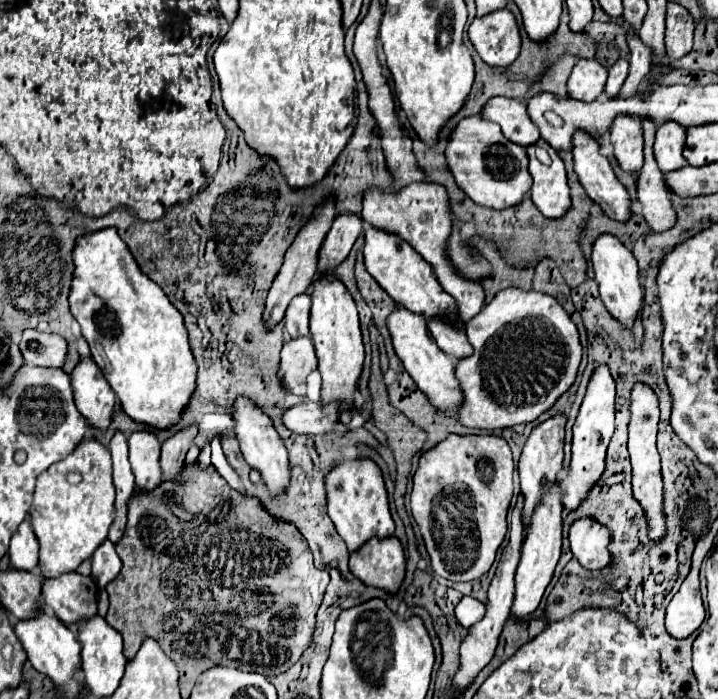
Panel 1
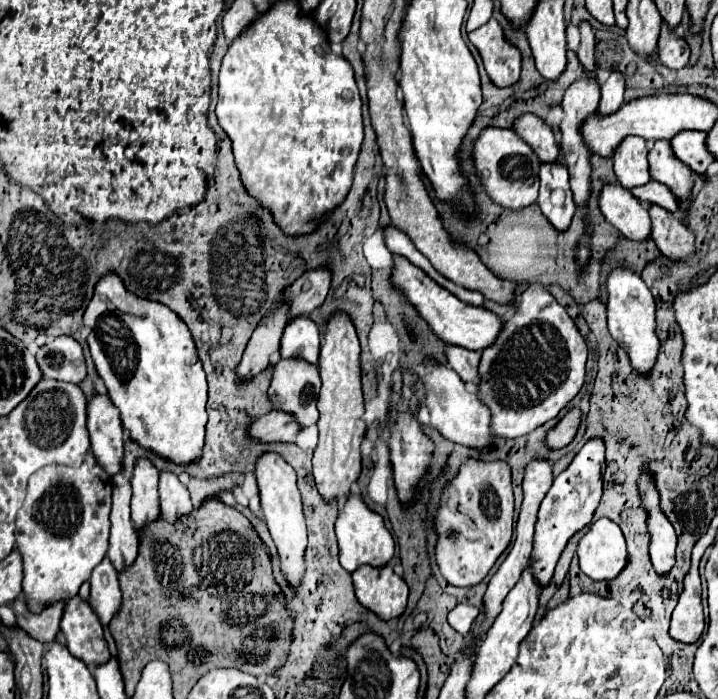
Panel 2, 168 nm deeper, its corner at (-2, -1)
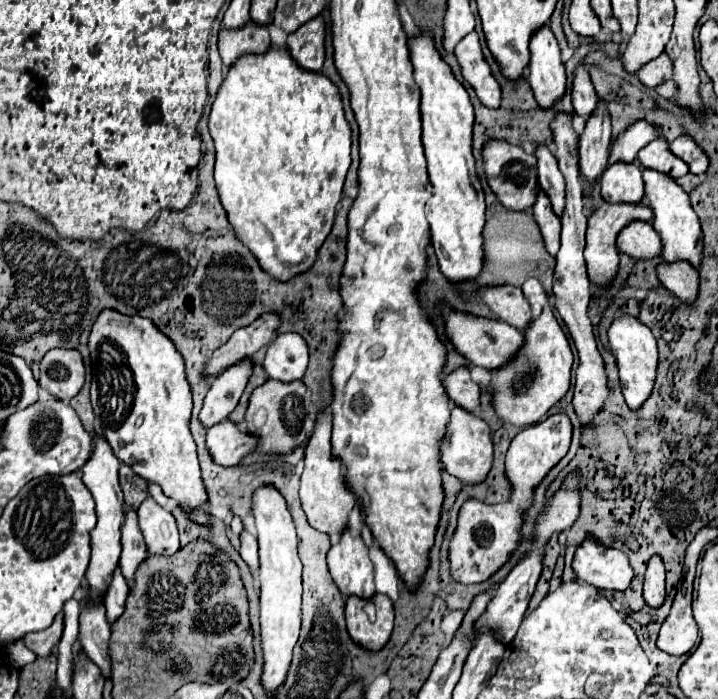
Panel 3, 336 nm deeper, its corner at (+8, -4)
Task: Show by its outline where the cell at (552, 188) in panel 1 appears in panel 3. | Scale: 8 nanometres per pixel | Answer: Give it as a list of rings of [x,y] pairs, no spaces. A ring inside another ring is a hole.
[[[538,192],[536,196],[536,202],[532,206],[532,214],[542,230],[542,236],[544,236],[544,242],[546,242],[546,250],[556,256],[558,252],[558,246],[560,246],[560,218],[558,214],[554,212],[552,204],[550,204],[550,198],[546,196],[546,192]]]

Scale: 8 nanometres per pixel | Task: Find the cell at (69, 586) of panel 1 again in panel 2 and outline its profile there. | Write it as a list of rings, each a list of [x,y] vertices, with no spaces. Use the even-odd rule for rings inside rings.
[[[76,595],[66,603],[62,617],[62,633],[66,637],[68,651],[76,659],[84,661],[90,669],[110,661],[102,627],[94,615],[96,613],[92,613],[92,607],[86,601],[80,601],[80,597]]]

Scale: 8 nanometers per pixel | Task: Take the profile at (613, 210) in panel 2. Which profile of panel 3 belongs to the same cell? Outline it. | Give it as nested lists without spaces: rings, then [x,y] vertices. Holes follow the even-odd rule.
[[[632,220],[630,224],[626,224],[618,234],[616,246],[620,252],[626,252],[636,260],[648,260],[660,256],[662,252],[662,240],[658,232],[644,220]]]

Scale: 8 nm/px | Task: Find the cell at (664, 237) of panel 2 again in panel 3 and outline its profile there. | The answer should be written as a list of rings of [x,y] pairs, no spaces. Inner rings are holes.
[[[660,262],[656,266],[658,280],[674,292],[682,302],[690,304],[698,292],[698,270],[690,266],[690,262]]]

